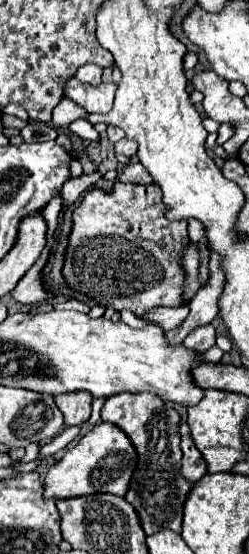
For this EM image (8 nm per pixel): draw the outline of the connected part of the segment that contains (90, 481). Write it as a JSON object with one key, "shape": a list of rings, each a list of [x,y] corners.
{"shape":[[[101,421],[87,435],[83,435],[79,443],[65,453],[63,459],[59,459],[55,465],[49,467],[43,481],[45,497],[65,499],[65,497],[77,497],[87,493],[125,495],[129,489],[129,481],[135,473],[137,459],[139,455],[135,451],[135,445],[127,437],[127,433],[113,423]]]}

